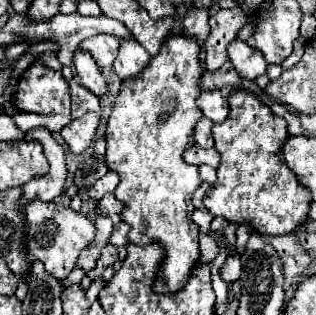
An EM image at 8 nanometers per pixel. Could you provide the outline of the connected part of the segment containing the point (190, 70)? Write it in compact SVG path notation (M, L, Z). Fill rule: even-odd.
M175 35L165 41L165 47L167 49L161 49L159 55L151 59L149 69L145 69L145 73L141 73L137 81L125 81L121 85L121 91L117 95L117 101L113 105L107 123L105 165L109 171L115 171L121 177L115 189L115 197L125 207L125 211L121 211L121 219L131 227L127 235L129 243L133 245L161 243L165 249L165 257L159 265L153 291L161 295L173 295L189 281L189 275L199 257L199 225L191 219L191 213L195 211L191 195L199 187L201 177L197 173L197 167L187 165L183 161L183 151L193 145L195 141L193 127L203 113L197 109L195 103L197 97L201 95L201 89L197 89L197 81L201 79L197 45L193 45L193 41L189 41L189 37L185 35Z

